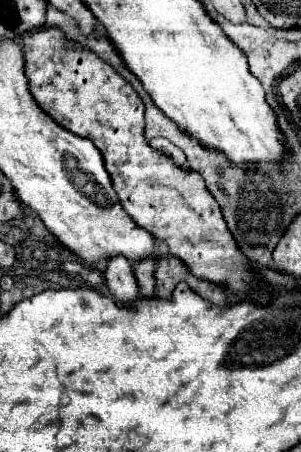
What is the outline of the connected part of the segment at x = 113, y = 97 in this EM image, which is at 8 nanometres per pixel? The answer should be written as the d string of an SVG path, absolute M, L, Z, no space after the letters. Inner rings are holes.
M42 28L38 32L26 32L22 40L24 40L26 76L30 80L32 96L36 98L40 108L50 118L54 118L62 128L70 130L76 136L92 140L94 146L102 152L104 166L112 178L112 186L128 216L138 226L148 230L156 240L164 242L168 250L176 258L180 258L196 278L214 282L218 286L226 286L234 294L252 296L260 304L266 304L266 300L270 298L268 292L264 292L256 284L246 256L242 256L242 252L236 248L236 242L230 236L226 222L222 218L220 206L206 190L206 184L200 178L200 174L176 166L168 156L150 148L148 142L144 140L144 104L130 86L130 82L126 82L110 64L106 64L90 50L70 44L58 28Z

